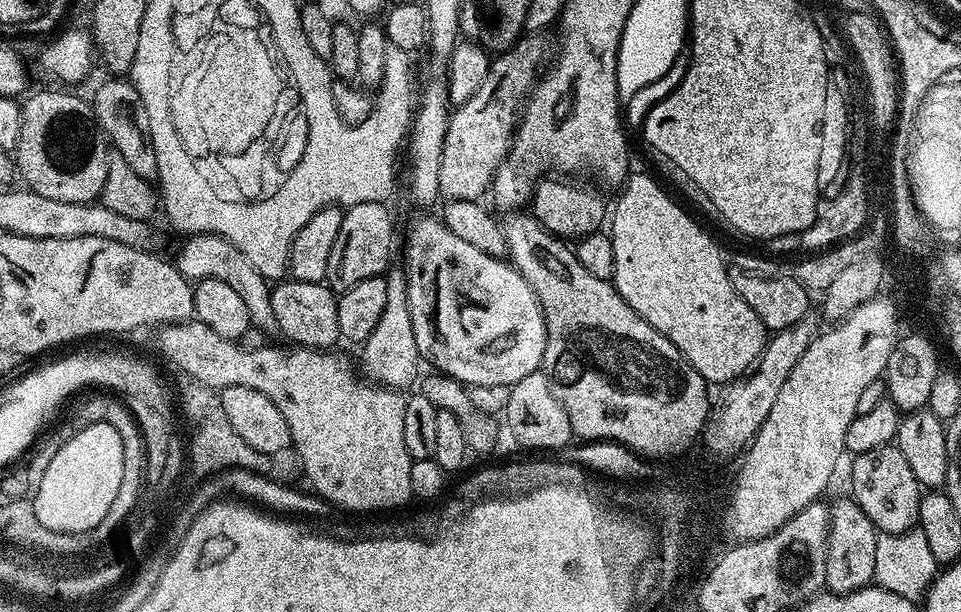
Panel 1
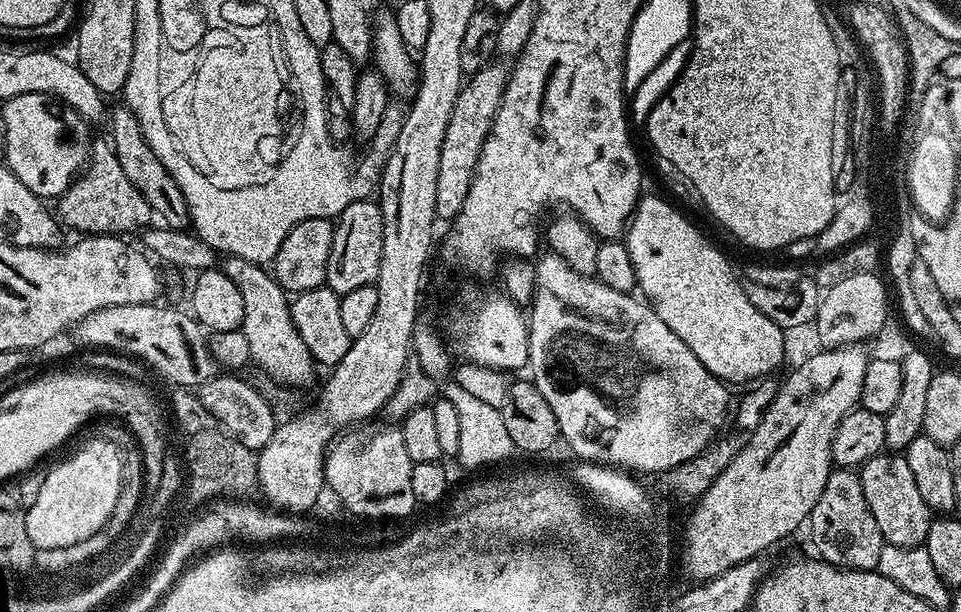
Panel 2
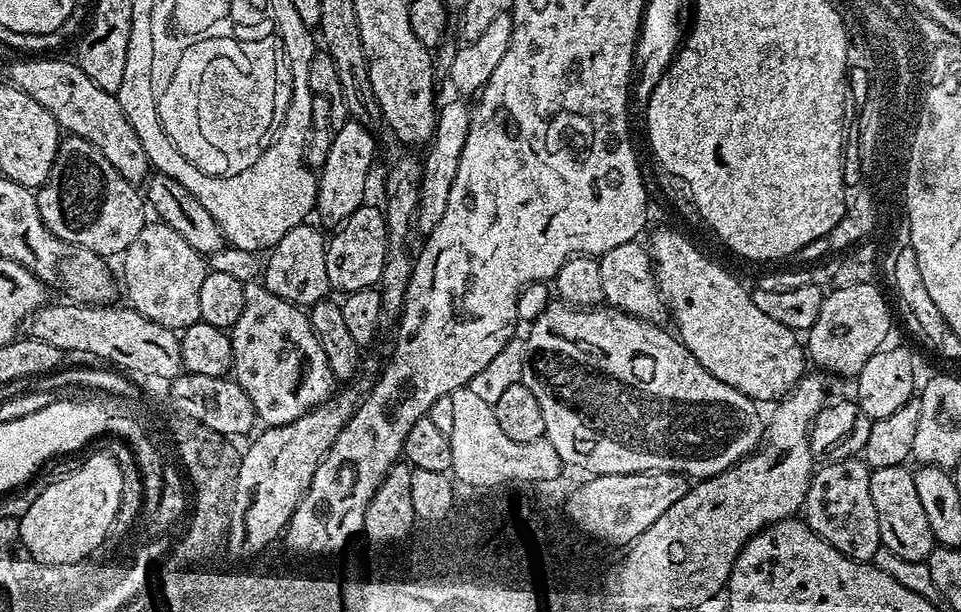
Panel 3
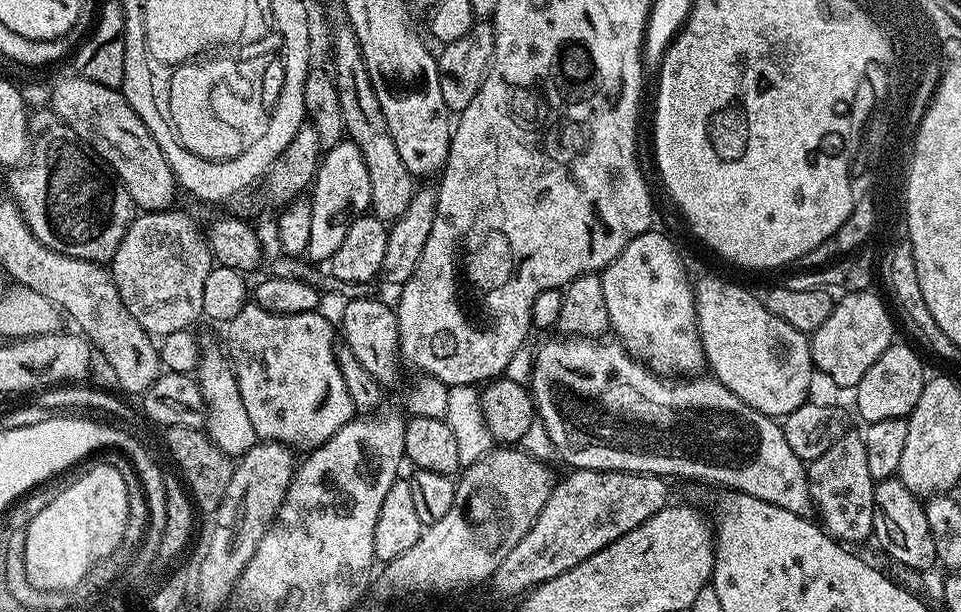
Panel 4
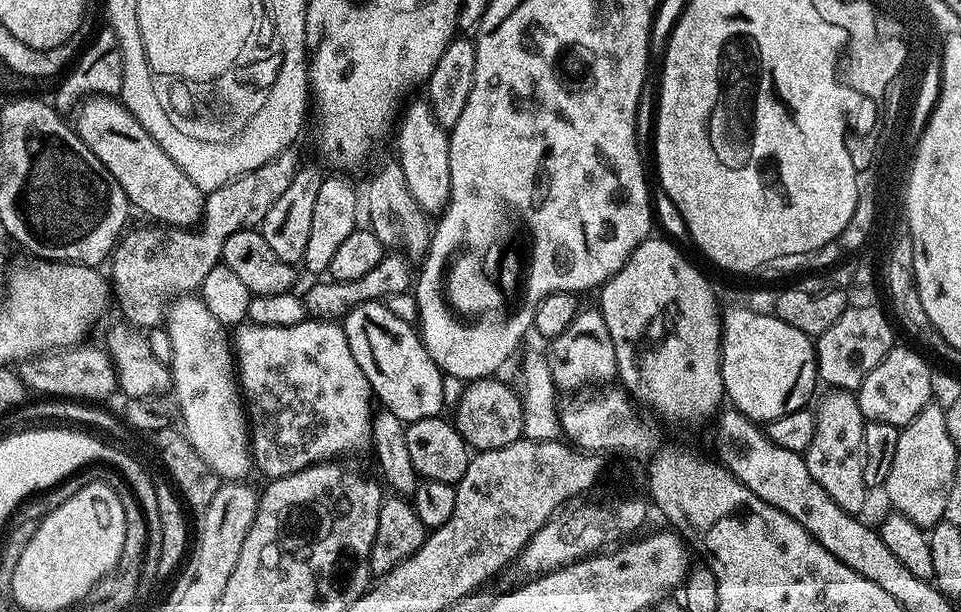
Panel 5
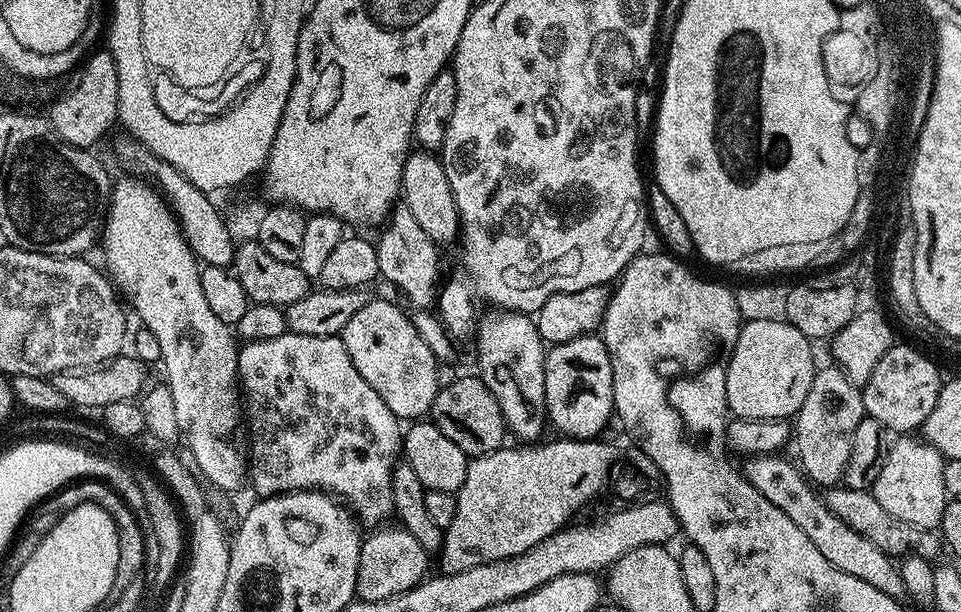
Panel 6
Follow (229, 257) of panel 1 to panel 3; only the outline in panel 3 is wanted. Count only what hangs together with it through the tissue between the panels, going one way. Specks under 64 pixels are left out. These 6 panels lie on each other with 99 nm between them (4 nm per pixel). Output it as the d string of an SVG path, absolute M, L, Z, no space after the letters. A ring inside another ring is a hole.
M245 283L246 306L242 306L242 315L230 330L232 337L232 372L236 383L246 390L250 402L254 402L257 421L261 425L273 428L286 422L294 422L308 412L314 411L320 404L332 399L334 379L327 361L326 353L315 336L315 330L309 320L309 313L299 304L291 304L264 288L263 283Z

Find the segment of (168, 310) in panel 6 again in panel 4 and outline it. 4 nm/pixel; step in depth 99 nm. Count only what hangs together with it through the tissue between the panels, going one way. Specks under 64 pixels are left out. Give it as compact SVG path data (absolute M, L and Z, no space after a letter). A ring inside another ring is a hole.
M219 347L217 348L203 349L200 367L196 369L194 379L202 390L208 410L206 431L209 438L227 456L239 458L255 446L258 437L254 426L250 426L250 414L246 414L246 406L242 406L242 394L238 390L238 382L232 365L228 363L225 353Z

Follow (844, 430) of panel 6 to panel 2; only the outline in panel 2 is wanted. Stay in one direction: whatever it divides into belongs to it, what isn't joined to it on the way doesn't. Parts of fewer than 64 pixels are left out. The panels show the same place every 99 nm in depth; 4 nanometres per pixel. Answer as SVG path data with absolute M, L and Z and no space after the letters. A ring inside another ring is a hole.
M837 467L829 472L826 486L814 506L811 516L806 521L812 527L812 544L816 547L815 555L839 568L870 572L879 566L879 559L885 546L882 530L866 506L866 494L862 494L862 482L853 469Z

